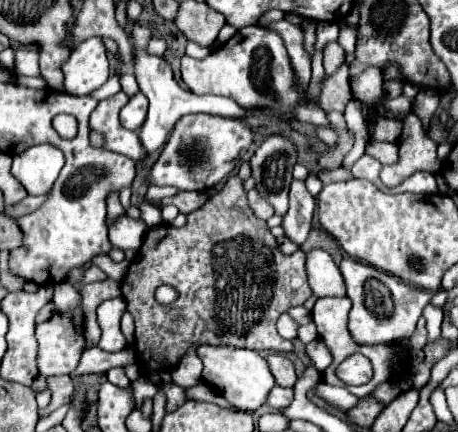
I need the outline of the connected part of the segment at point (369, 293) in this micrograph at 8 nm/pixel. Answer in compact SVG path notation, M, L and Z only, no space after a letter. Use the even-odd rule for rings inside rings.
M344 256L340 262L340 272L346 282L346 296L352 300L348 330L356 344L384 344L384 346L398 346L404 338L414 334L416 322L422 316L422 310L432 298L432 292L416 290L396 276L390 276L370 264Z

